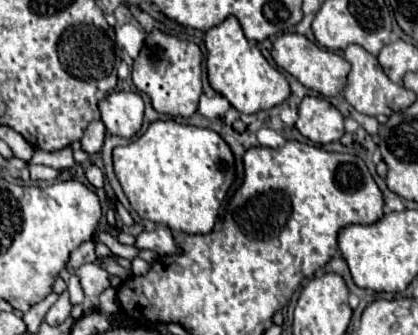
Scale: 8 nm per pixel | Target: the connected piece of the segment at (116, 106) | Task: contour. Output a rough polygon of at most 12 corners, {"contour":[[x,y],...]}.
{"contour":[[136,92],[98,104],[108,134],[132,138],[144,118]]}

